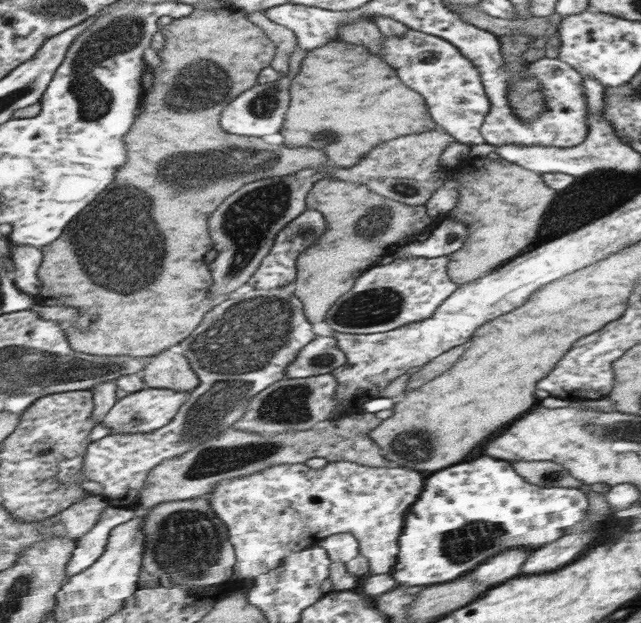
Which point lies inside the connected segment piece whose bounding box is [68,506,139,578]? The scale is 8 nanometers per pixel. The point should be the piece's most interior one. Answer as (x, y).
(91, 548)

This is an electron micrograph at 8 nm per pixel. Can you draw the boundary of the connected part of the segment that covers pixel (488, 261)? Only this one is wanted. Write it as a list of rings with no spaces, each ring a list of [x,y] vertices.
[[[468,157],[468,160],[470,167],[466,172],[462,172],[458,205],[448,212],[446,217],[464,223],[471,234],[457,252],[447,255],[449,276],[458,285],[475,282],[490,275],[500,266],[504,266],[504,262],[516,258],[526,246],[530,246],[538,234],[542,214],[546,212],[548,204],[556,196],[556,192],[545,184],[544,176],[538,175],[522,165],[501,158],[490,160],[486,157]]]

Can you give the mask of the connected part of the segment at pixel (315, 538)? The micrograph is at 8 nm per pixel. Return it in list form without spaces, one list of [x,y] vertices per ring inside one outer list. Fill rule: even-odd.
[[[354,461],[327,462],[320,469],[305,464],[282,464],[216,483],[214,491],[208,494],[208,502],[228,528],[228,540],[235,550],[235,576],[230,580],[255,579],[280,566],[288,555],[338,533],[350,533],[358,539],[359,548],[364,548],[364,556],[370,562],[370,574],[384,574],[389,573],[397,562],[400,532],[403,532],[408,512],[418,500],[422,488],[424,476],[408,468],[370,467]]]

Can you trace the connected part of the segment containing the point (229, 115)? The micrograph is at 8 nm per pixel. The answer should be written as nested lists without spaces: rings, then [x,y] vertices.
[[[297,47],[288,60],[288,72],[286,76],[270,83],[260,84],[250,88],[249,91],[242,92],[242,95],[236,96],[226,108],[220,113],[220,126],[224,126],[226,132],[230,134],[240,134],[240,136],[262,137],[266,134],[274,134],[282,128],[284,114],[289,110],[290,87],[292,78],[300,71],[301,61],[306,57],[307,51]]]

